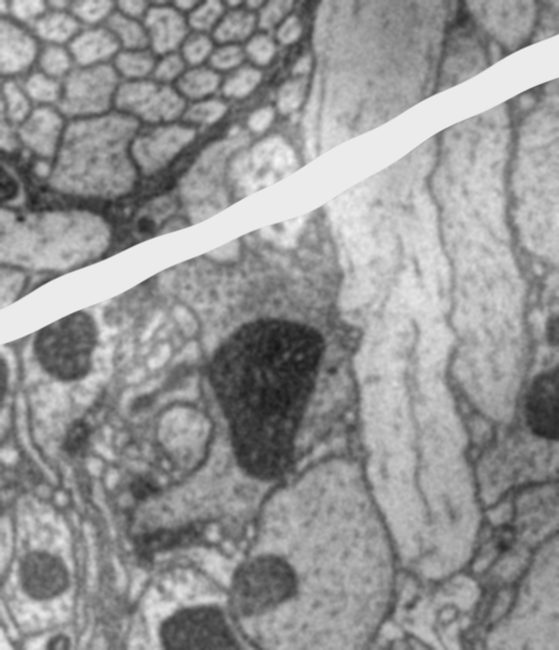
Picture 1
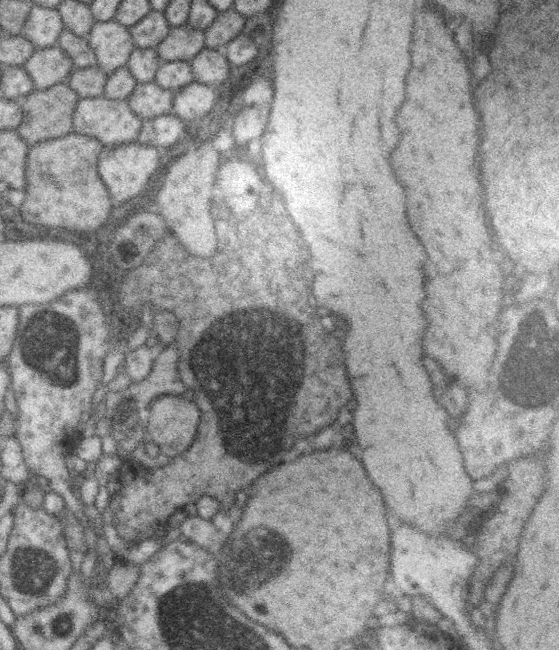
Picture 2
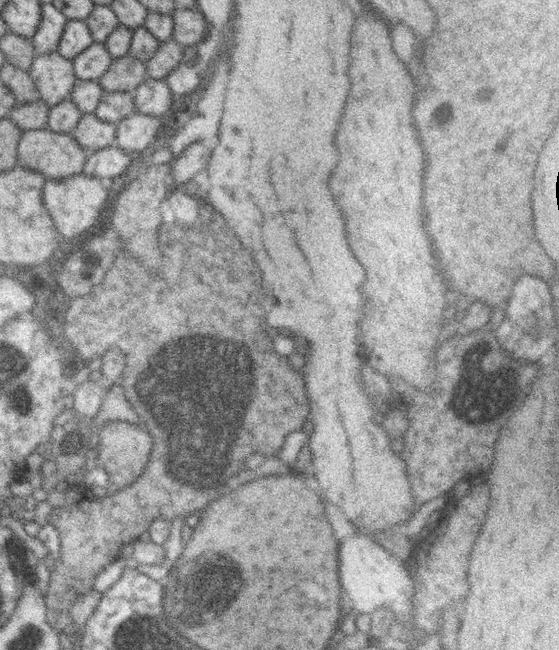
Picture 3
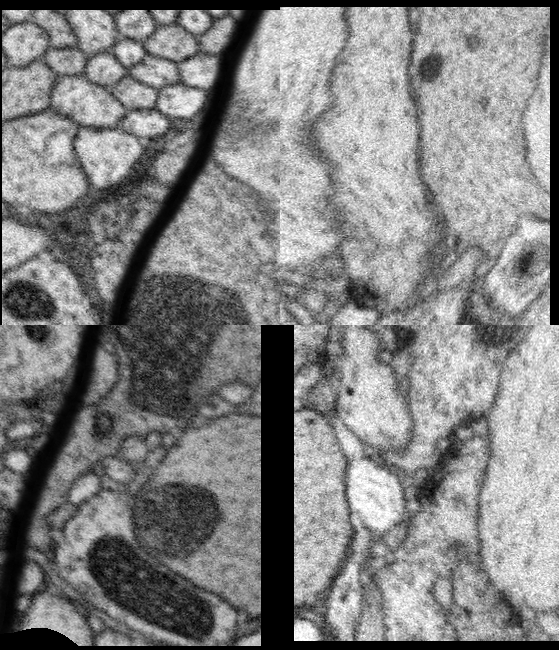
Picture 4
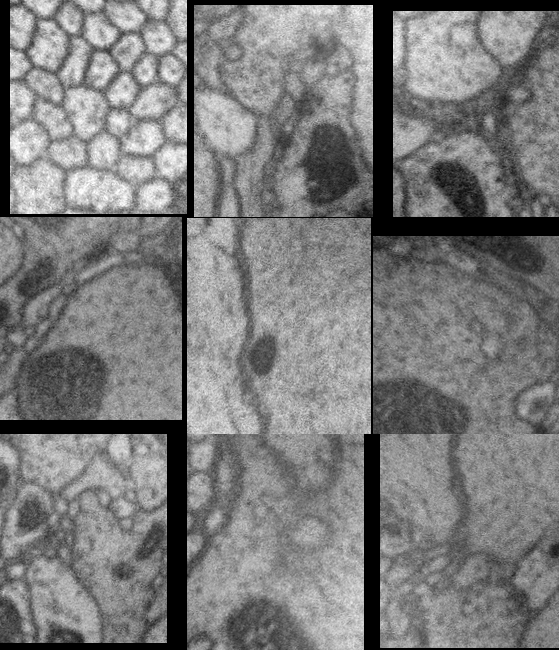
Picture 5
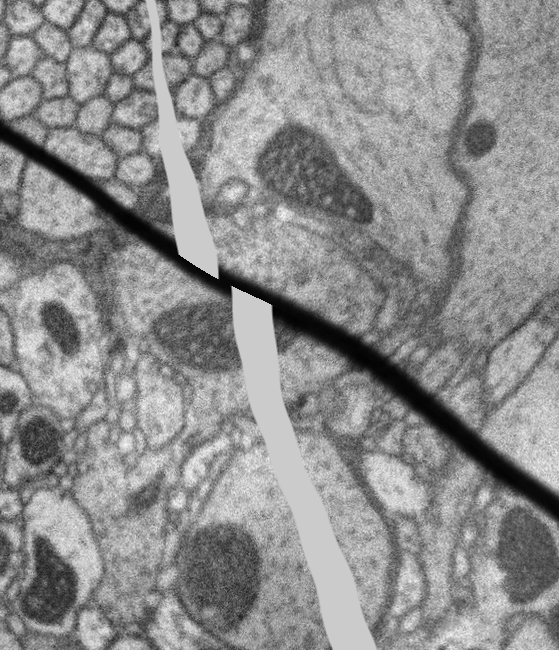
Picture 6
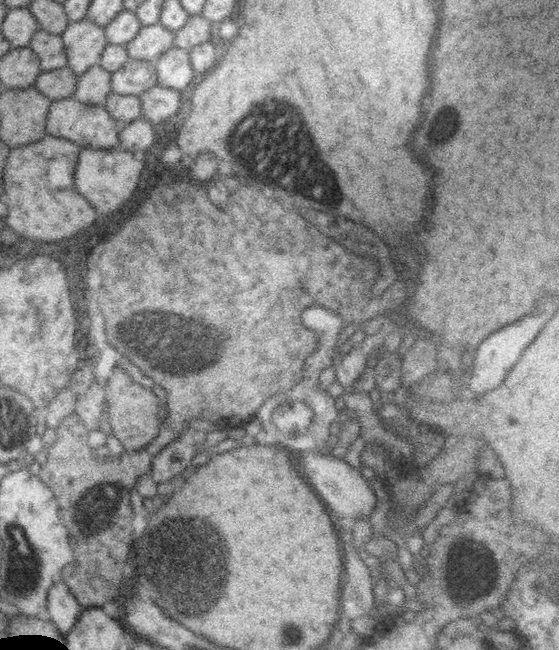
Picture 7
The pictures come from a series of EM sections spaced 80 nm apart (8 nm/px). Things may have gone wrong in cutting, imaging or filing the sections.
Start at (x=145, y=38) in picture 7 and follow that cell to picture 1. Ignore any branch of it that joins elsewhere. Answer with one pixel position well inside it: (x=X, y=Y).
(x=239, y=25)

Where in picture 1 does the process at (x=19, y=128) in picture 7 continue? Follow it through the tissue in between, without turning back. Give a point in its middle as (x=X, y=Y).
(x=88, y=90)

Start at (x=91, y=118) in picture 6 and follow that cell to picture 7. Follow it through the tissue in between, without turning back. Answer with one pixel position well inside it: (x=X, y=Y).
(x=94, y=88)

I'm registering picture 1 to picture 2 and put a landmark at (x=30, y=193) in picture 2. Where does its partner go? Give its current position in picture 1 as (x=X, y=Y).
(x=54, y=167)

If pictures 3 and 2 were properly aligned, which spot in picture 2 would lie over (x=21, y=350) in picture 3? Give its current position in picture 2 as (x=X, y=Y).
(x=70, y=320)

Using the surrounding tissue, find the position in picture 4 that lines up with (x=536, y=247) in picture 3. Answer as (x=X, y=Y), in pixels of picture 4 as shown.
(x=535, y=183)

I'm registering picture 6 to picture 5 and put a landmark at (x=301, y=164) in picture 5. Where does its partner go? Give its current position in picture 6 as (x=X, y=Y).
(x=495, y=549)

